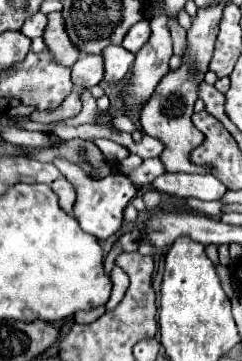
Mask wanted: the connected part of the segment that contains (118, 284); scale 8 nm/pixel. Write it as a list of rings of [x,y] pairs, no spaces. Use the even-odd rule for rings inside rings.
[[[115,265],[113,271],[111,271],[111,281],[113,281],[113,289],[111,289],[111,297],[109,297],[109,301],[107,301],[107,309],[109,309],[109,311],[123,299],[125,291],[127,291],[127,285],[129,285],[127,275],[125,275],[117,265]]]

